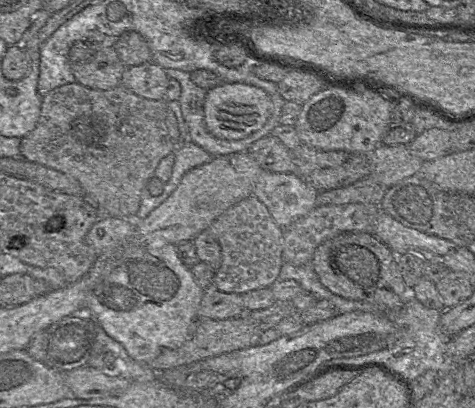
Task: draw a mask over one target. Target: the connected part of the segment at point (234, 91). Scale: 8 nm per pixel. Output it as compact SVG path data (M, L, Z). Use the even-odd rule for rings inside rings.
M221 83L207 91L203 104L205 124L215 137L243 139L264 126L273 111L269 94L259 87L243 83Z

